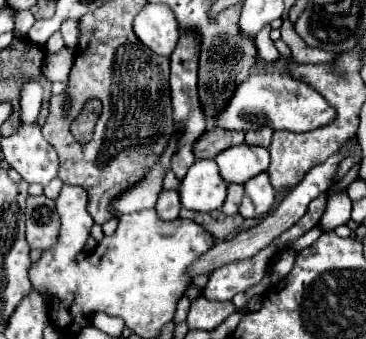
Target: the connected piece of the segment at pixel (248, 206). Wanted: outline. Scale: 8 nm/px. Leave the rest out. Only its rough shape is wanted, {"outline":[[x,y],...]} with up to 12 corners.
{"outline":[[269,175],[245,183],[243,219],[257,219],[275,203]]}

